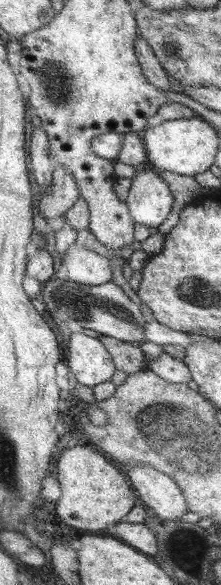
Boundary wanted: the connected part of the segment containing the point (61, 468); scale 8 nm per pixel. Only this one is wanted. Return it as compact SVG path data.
M91 444L63 448L55 466L56 478L62 484L62 496L56 500L56 514L72 528L90 532L104 530L108 524L124 521L132 507L139 503L126 471Z

